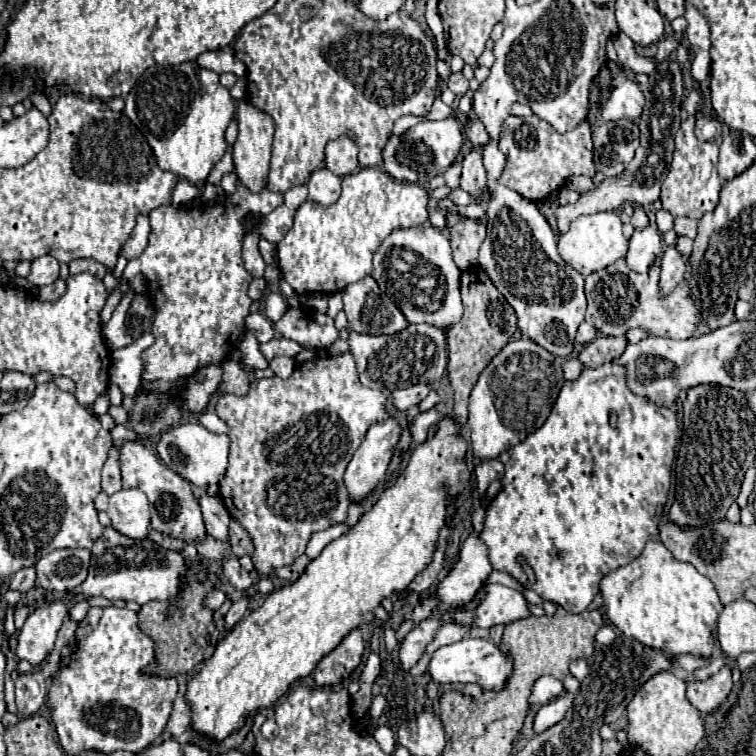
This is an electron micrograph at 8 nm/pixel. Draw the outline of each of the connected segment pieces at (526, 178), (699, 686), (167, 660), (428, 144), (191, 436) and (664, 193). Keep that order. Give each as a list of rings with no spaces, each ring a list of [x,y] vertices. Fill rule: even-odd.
[[[537,115],[529,117],[507,117],[501,127],[499,151],[505,153],[507,165],[499,177],[499,183],[517,191],[529,201],[543,201],[551,193],[559,191],[565,181],[573,175],[595,177],[597,169],[593,165],[593,141],[591,141],[591,125],[583,121],[573,131],[557,133],[547,121]]]
[[[723,667],[717,675],[709,677],[703,683],[687,683],[687,699],[693,707],[697,707],[703,715],[711,715],[715,713],[725,699],[729,697],[733,689],[733,681],[731,681],[731,669]]]
[[[187,545],[181,553],[195,567],[191,575],[191,589],[185,589],[179,601],[149,601],[139,611],[139,629],[153,637],[157,651],[157,665],[149,665],[147,673],[159,673],[167,677],[185,675],[197,669],[203,663],[207,649],[219,641],[219,631],[215,629],[213,613],[203,607],[203,597],[215,587],[215,577],[203,569],[193,545]]]
[[[447,117],[443,121],[421,121],[403,135],[393,135],[383,149],[385,171],[395,177],[397,181],[411,181],[411,183],[425,183],[445,171],[461,149],[461,129],[455,117]]]
[[[187,421],[177,427],[171,427],[159,437],[157,453],[171,471],[179,473],[183,479],[191,481],[197,487],[205,487],[209,483],[217,483],[223,479],[229,461],[229,445],[231,445],[229,435],[211,433],[203,425],[195,421]]]
[[[687,117],[677,135],[675,135],[675,151],[673,151],[673,161],[669,167],[669,173],[661,185],[661,203],[663,209],[667,209],[673,217],[687,215],[693,219],[701,219],[707,211],[715,209],[721,193],[721,179],[717,175],[717,155],[719,147],[709,141],[699,141],[693,133],[695,127],[695,117]]]

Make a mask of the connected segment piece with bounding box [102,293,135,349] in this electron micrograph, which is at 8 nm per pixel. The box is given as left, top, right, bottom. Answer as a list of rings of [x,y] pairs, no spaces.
[[[129,293],[125,299],[121,299],[119,307],[113,311],[113,317],[109,323],[105,323],[102,327],[103,340],[111,347],[111,349],[121,349],[133,343],[133,337],[129,335],[127,327],[125,327],[125,311],[129,307],[129,303],[133,301],[135,293]]]

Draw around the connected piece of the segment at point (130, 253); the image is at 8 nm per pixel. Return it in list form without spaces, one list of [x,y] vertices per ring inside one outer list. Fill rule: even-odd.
[[[139,215],[137,217],[137,225],[129,237],[129,241],[123,245],[121,249],[121,255],[125,255],[127,259],[135,259],[143,253],[143,249],[147,247],[147,241],[149,241],[149,235],[151,235],[151,225],[149,225],[149,217],[147,215]]]

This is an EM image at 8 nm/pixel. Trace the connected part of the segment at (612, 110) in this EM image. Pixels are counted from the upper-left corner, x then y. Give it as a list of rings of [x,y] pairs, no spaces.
[[[625,79],[613,89],[609,101],[601,109],[601,115],[605,121],[635,119],[641,115],[643,105],[645,105],[645,97],[643,97],[637,81]]]

